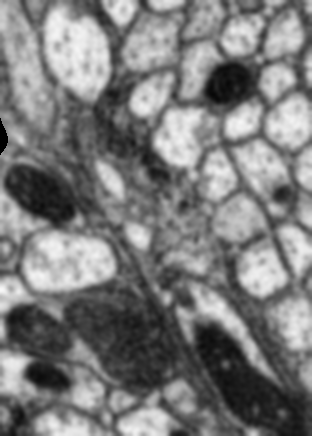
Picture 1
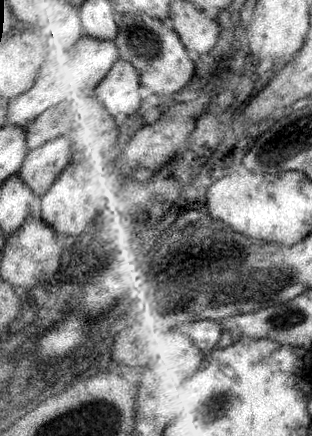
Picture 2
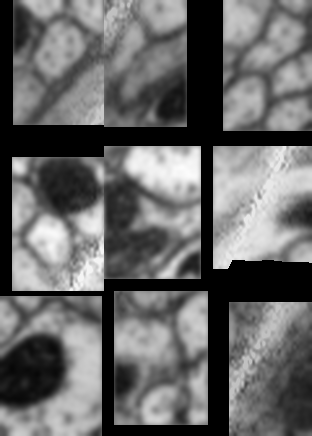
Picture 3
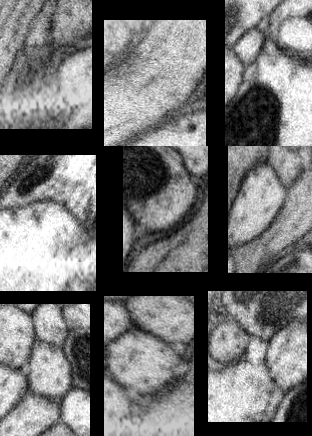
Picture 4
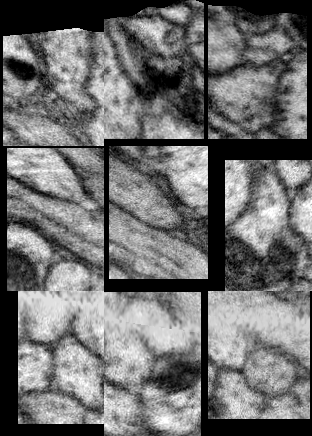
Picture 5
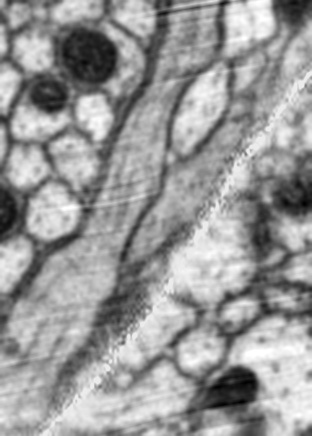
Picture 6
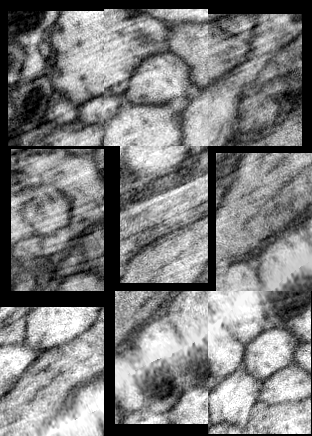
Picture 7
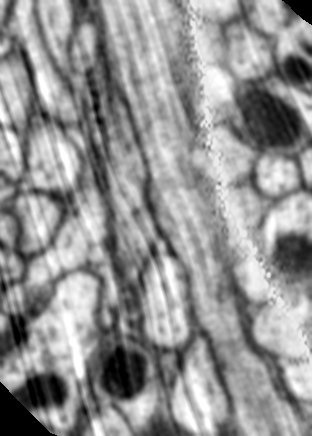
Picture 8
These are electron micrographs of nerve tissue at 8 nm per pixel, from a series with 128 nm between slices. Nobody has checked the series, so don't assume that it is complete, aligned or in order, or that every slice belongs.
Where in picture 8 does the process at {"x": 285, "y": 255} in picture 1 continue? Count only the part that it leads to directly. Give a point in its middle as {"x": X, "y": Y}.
{"x": 275, "y": 177}

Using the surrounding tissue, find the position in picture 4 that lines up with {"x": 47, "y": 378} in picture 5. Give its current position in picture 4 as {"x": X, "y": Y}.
{"x": 0, "y": 348}

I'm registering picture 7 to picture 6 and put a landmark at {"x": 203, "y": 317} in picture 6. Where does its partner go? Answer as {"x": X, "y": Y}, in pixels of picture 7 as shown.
{"x": 149, "y": 116}

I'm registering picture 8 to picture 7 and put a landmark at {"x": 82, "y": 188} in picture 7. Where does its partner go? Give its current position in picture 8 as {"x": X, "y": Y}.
{"x": 77, "y": 259}

